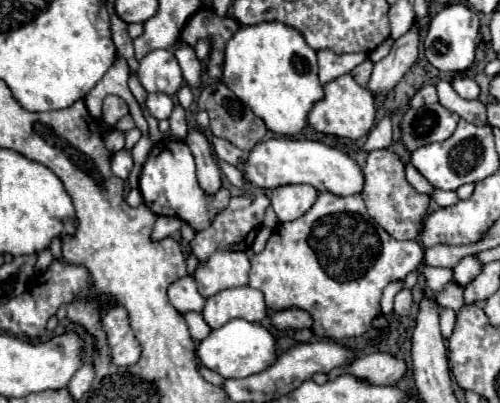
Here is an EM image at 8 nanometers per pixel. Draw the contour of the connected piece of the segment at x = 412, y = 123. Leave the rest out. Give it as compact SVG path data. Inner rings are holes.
M440 103L424 105L416 111L406 109L402 117L402 143L408 151L416 151L434 141L446 141L454 133L458 119L456 113Z

